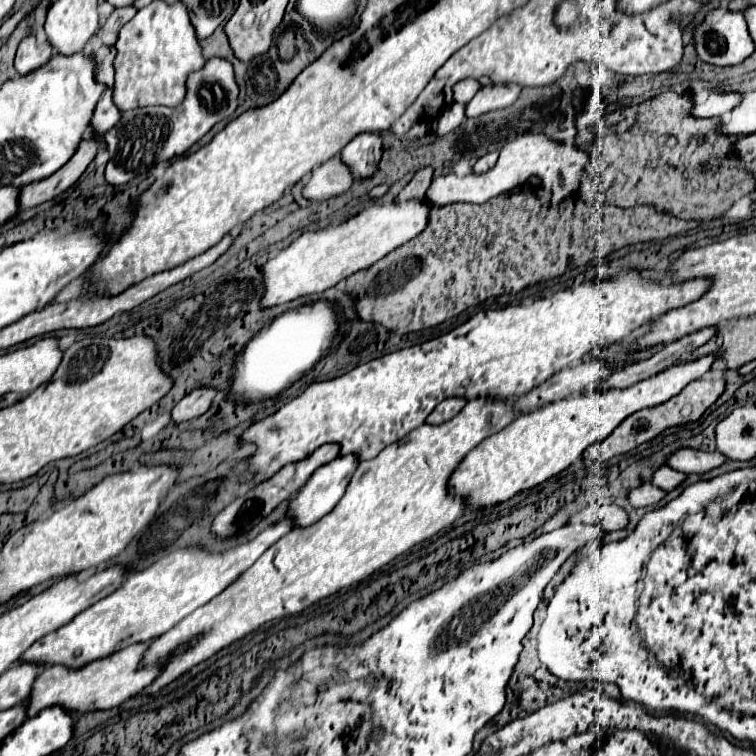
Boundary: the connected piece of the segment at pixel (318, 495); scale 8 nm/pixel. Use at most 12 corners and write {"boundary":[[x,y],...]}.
{"boundary":[[355,453],[319,467],[289,505],[299,527],[327,515],[343,497]]}

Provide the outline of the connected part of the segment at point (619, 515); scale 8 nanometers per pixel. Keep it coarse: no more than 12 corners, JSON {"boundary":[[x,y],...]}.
{"boundary":[[607,505],[599,513],[603,531],[623,529],[627,513],[619,505]]}

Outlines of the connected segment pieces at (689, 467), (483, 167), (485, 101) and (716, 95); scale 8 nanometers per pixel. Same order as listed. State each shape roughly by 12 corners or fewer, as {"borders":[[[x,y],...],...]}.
{"borders":[[[677,449],[667,465],[681,473],[707,473],[725,457],[715,451]],[[497,151],[483,155],[473,165],[475,173],[485,173],[497,163]],[[521,85],[483,87],[467,103],[466,117],[505,109]],[[711,91],[695,117],[721,117],[743,99],[737,91]]]}

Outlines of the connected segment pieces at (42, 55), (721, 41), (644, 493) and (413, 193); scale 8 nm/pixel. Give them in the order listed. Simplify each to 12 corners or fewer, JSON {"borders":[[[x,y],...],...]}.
{"borders":[[[35,35],[19,43],[15,69],[27,75],[53,55],[49,41],[37,43]],[[707,11],[693,29],[701,61],[737,65],[755,51],[743,13]],[[651,483],[633,487],[627,499],[633,507],[655,505],[665,491]],[[419,169],[407,187],[399,193],[405,197],[425,197],[429,169]]]}

